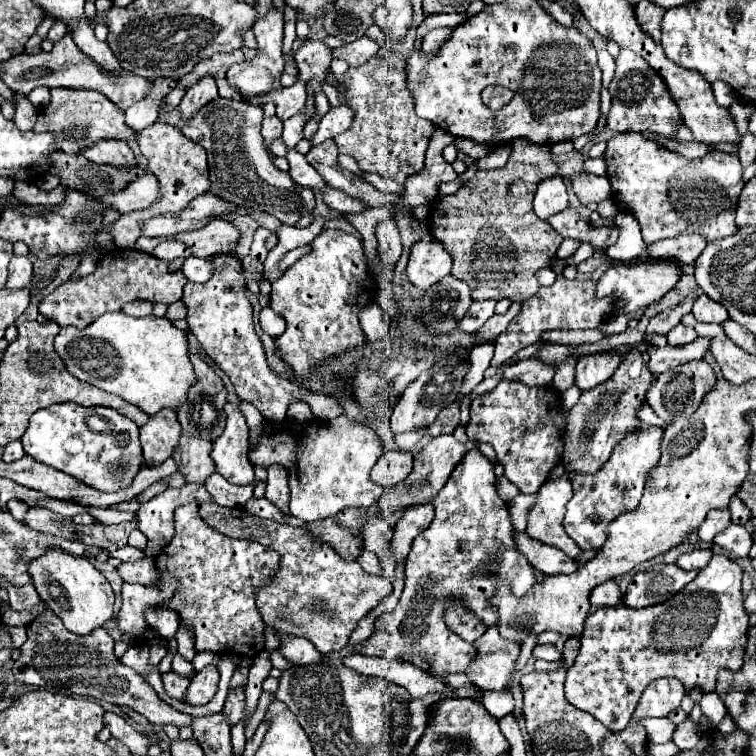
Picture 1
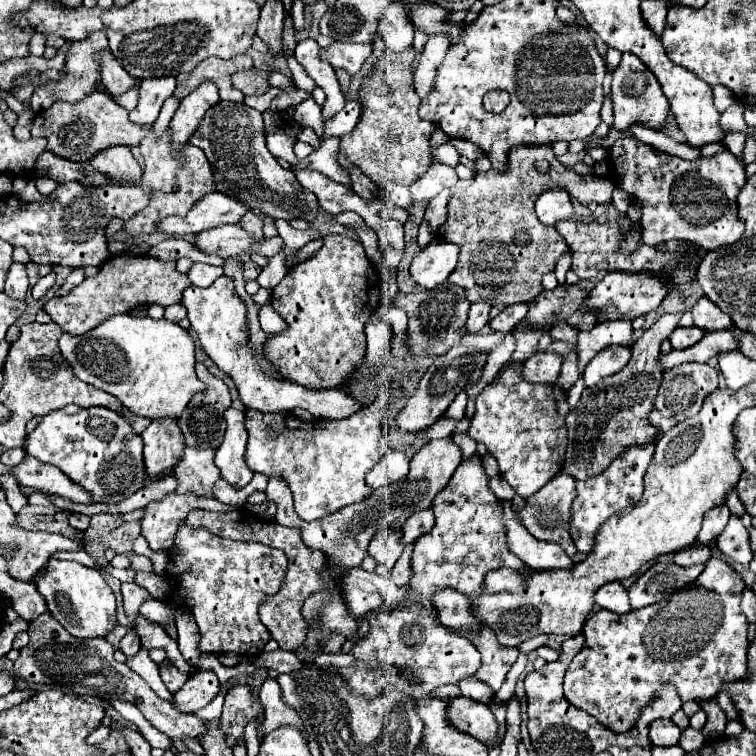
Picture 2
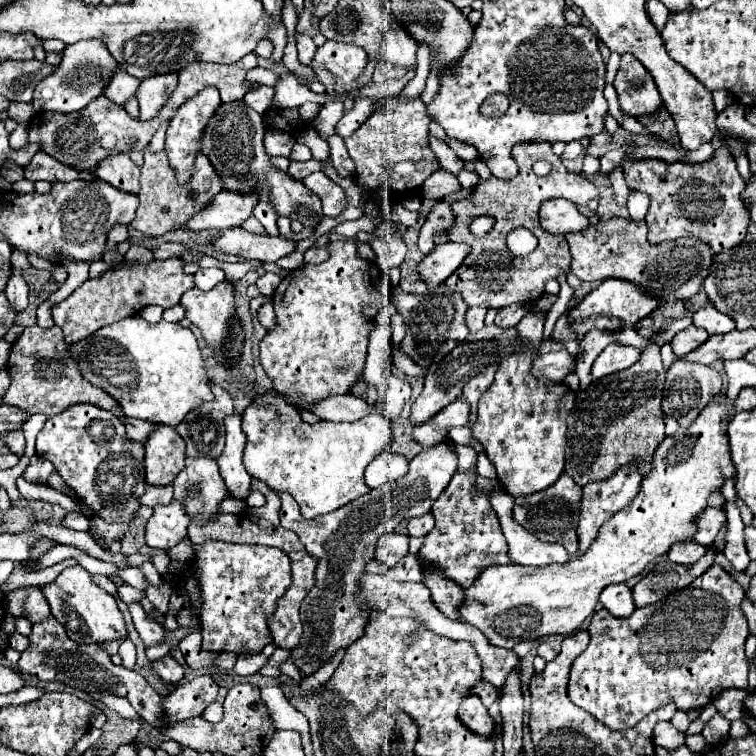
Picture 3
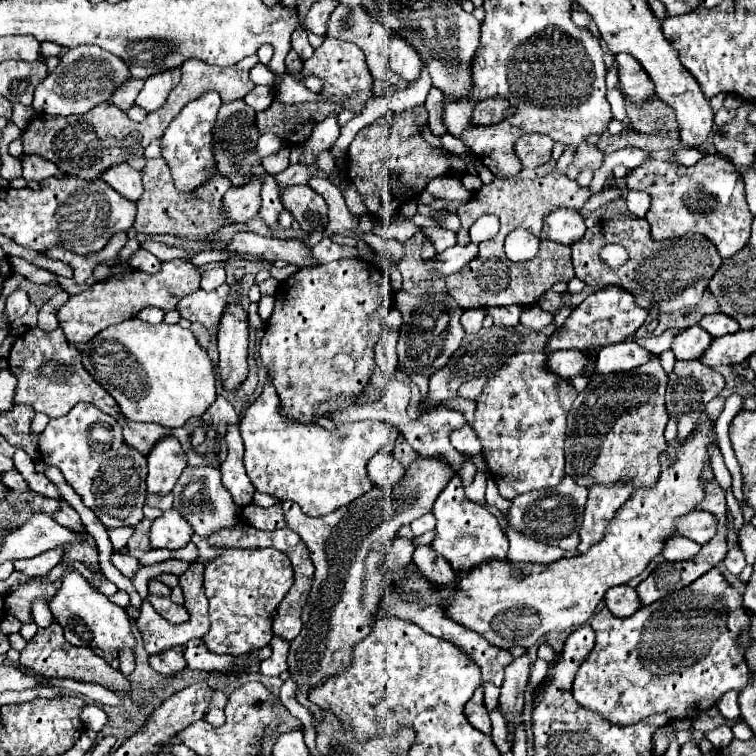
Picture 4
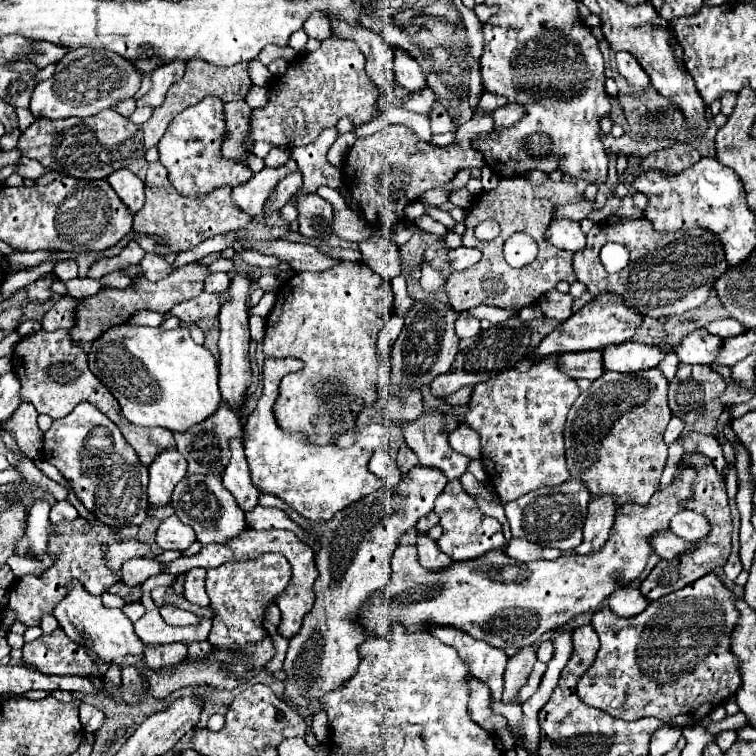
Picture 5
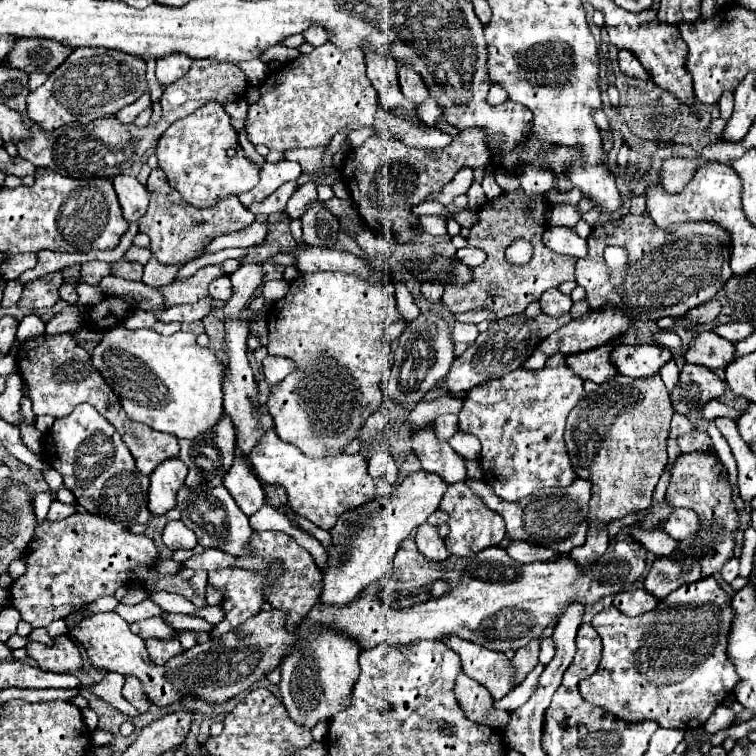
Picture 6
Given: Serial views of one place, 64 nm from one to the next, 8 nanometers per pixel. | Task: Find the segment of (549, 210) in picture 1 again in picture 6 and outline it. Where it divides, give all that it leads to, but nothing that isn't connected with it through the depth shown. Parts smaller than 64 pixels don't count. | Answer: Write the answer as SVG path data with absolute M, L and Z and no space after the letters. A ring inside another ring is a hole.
M548 226L546 232L542 234L542 240L548 248L552 248L554 252L560 252L560 254L570 254L574 258L588 254L586 240L580 238L568 226Z

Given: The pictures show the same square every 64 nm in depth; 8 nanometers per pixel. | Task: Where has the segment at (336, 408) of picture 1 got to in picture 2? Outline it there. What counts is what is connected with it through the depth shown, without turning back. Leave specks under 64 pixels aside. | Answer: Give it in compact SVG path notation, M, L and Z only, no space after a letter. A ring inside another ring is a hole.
M230 276L216 278L216 282L210 288L188 286L184 290L182 304L188 310L190 326L198 334L204 352L212 358L212 362L222 372L226 372L234 380L240 400L244 402L246 408L260 410L266 414L278 414L278 412L290 412L300 406L310 410L312 416L318 420L340 420L360 410L358 404L350 396L346 396L342 390L320 390L320 392L308 390L290 380L274 378L270 372L266 372L260 366L260 360L254 354L252 342L248 340L248 328L246 328L248 308L244 300L238 296L238 292L234 290L234 280Z

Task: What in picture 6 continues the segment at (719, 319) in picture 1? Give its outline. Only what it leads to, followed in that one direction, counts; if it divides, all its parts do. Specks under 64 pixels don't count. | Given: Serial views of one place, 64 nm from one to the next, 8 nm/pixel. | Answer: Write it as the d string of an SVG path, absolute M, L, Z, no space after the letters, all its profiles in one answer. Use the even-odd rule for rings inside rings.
M730 322L730 324L720 324L714 328L714 332L730 342L736 342L736 340L744 340L752 334L752 328L754 324L750 322Z

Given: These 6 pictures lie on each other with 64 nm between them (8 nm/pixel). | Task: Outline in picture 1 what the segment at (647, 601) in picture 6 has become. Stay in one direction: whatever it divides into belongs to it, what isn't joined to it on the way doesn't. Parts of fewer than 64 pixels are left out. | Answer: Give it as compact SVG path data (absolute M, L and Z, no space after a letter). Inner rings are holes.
M614 580L598 584L592 594L590 594L590 604L592 606L612 606L612 604L622 604L622 592Z

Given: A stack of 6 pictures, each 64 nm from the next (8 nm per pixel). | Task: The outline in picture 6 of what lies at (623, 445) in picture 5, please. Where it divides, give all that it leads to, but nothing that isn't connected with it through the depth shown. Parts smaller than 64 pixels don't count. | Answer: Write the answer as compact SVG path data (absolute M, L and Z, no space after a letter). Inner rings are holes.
M616 374L604 384L598 386L596 392L586 394L570 412L566 422L566 450L574 472L592 484L590 498L590 522L612 522L624 518L630 512L648 508L652 504L652 492L658 484L660 474L666 468L666 438L670 428L670 418L674 410L670 404L670 394L660 378L660 374L646 378L630 378L624 374Z

